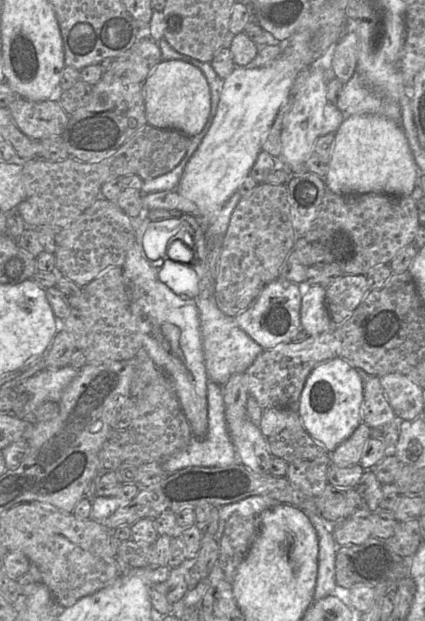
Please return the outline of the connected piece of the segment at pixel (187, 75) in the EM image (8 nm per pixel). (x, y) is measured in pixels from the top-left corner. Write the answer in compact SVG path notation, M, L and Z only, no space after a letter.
M161 61L143 83L147 124L170 128L192 137L202 131L211 107L211 92L205 75L196 66L181 61Z

